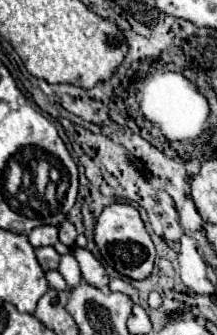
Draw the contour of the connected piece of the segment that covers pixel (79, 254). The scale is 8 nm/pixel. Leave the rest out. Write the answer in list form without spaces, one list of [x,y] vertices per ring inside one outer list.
[[[73,245],[73,247],[71,247],[71,253],[75,255],[75,259],[77,259],[77,263],[79,263],[81,277],[83,277],[89,285],[95,285],[95,287],[99,287],[99,289],[107,287],[107,283],[109,283],[107,271],[105,271],[103,265],[91,255],[91,251]]]

